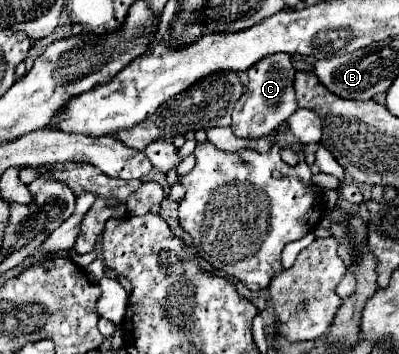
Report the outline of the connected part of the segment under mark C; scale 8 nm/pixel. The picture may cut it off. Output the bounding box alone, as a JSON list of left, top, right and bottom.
[231,54,297,138]

